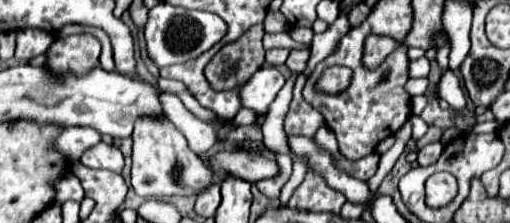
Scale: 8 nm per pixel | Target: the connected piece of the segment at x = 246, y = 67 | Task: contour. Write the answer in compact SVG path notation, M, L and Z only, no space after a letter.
M257 24L211 58L205 66L205 78L215 90L235 88L265 64L265 48L261 44L263 34L263 26Z

